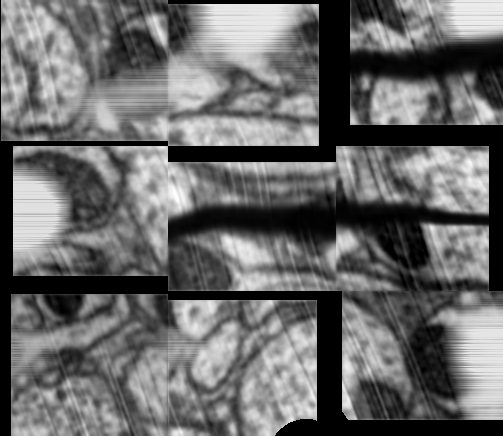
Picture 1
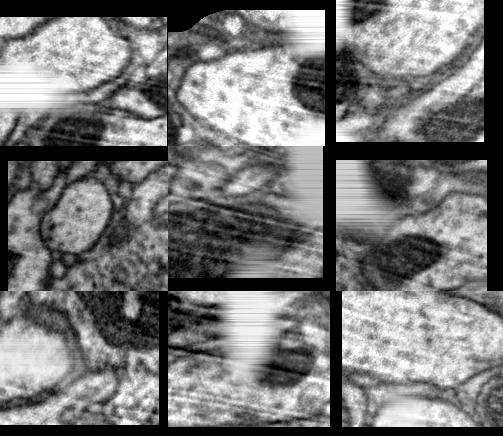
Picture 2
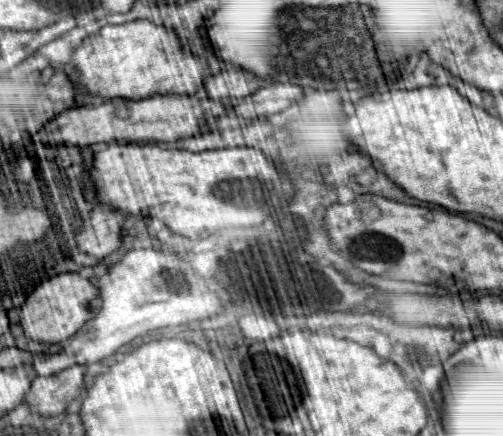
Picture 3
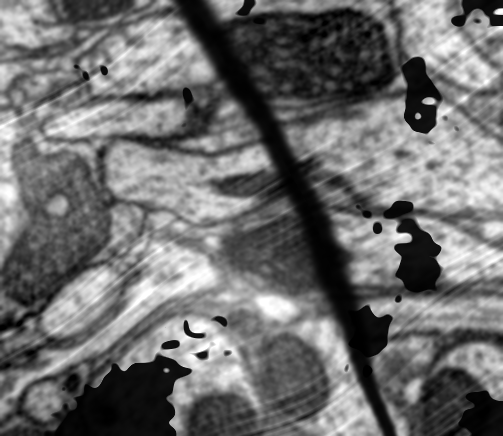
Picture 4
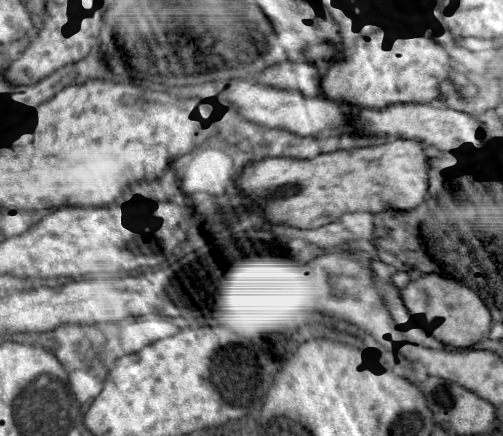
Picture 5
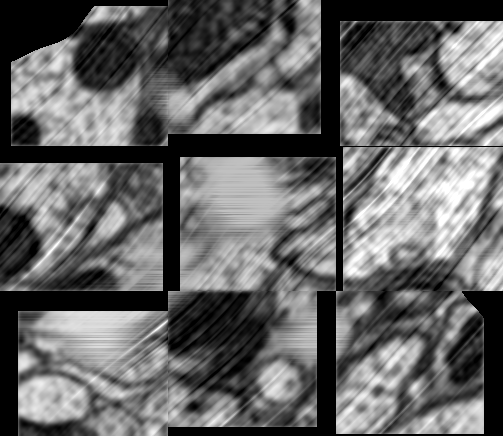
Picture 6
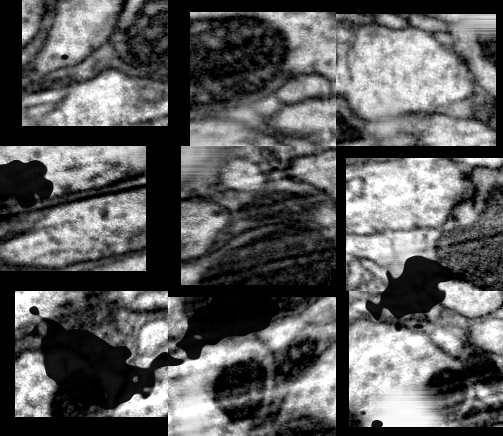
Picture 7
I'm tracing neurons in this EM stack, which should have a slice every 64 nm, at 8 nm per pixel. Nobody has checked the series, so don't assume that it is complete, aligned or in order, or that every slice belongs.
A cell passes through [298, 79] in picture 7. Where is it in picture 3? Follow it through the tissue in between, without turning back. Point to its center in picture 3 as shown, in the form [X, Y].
[229, 84]

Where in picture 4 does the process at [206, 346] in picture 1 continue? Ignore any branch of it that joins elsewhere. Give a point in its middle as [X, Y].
[54, 400]

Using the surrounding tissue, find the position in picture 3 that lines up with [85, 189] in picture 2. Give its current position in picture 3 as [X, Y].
[42, 333]

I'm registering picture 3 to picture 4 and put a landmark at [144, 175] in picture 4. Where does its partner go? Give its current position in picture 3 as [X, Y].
[126, 181]

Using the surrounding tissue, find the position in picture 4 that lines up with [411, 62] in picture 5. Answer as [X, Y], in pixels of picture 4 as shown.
[111, 61]

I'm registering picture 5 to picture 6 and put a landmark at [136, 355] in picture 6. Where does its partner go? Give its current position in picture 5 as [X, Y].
[335, 298]

